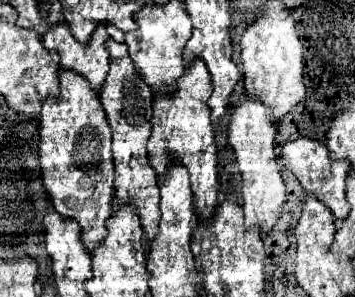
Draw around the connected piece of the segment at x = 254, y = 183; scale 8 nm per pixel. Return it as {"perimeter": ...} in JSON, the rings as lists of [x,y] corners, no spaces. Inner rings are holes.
{"perimeter":[[[244,95],[242,101],[232,105],[232,115],[228,123],[228,143],[234,149],[242,173],[242,209],[246,217],[246,229],[258,225],[260,231],[270,231],[280,217],[280,205],[286,201],[284,181],[274,151],[276,131],[278,127],[274,119],[270,119],[270,107],[266,107],[262,101],[248,99],[248,95]]]}

